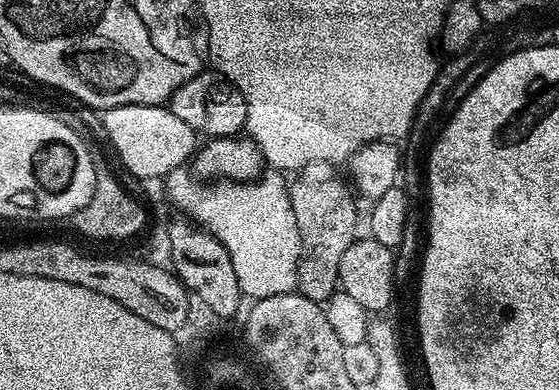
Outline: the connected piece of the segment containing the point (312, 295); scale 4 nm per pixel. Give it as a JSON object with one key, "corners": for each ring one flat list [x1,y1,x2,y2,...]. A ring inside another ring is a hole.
{"corners":[[320,161,319,163,307,163,307,167,296,170,292,174,291,180,288,182,289,198,291,199,291,211,295,215,295,223,299,231,299,239,301,240,301,254,297,260,297,288,296,292,301,293,307,299,316,301,318,303,325,303,333,293,337,292,339,286,337,284,337,276,339,275,339,259,343,259,343,251,347,251,347,247,351,247,351,243,357,240,359,230,357,230,357,201,354,190,347,184,346,178,337,174,338,166,332,161]]}

